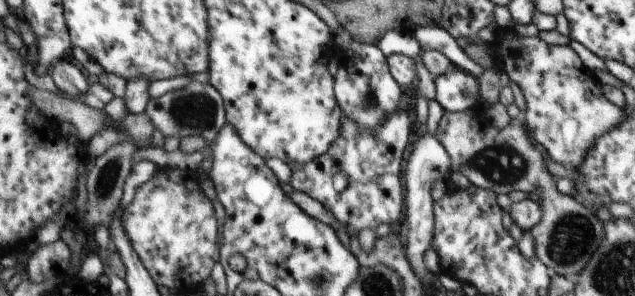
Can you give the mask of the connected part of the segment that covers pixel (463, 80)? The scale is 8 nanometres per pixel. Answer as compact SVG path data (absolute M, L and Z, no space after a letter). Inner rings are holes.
M451 68L438 75L435 86L435 99L451 113L473 110L480 98L477 78L462 69Z

